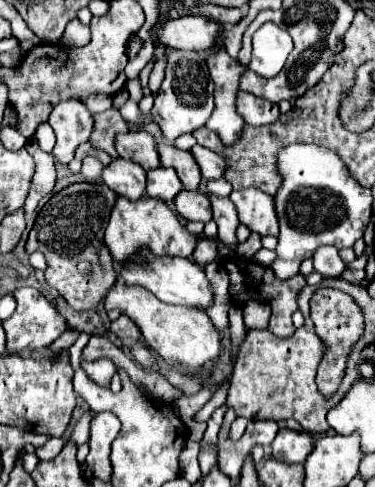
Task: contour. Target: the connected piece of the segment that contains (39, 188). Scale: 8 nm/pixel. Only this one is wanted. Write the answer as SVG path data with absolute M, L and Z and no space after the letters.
M34 138L28 140L26 150L32 154L32 158L36 162L36 172L32 176L30 190L28 190L28 196L26 196L26 202L24 202L24 212L32 212L38 206L38 202L48 192L52 192L54 182L56 182L56 168L54 168L54 160L50 158L50 154L42 152Z

